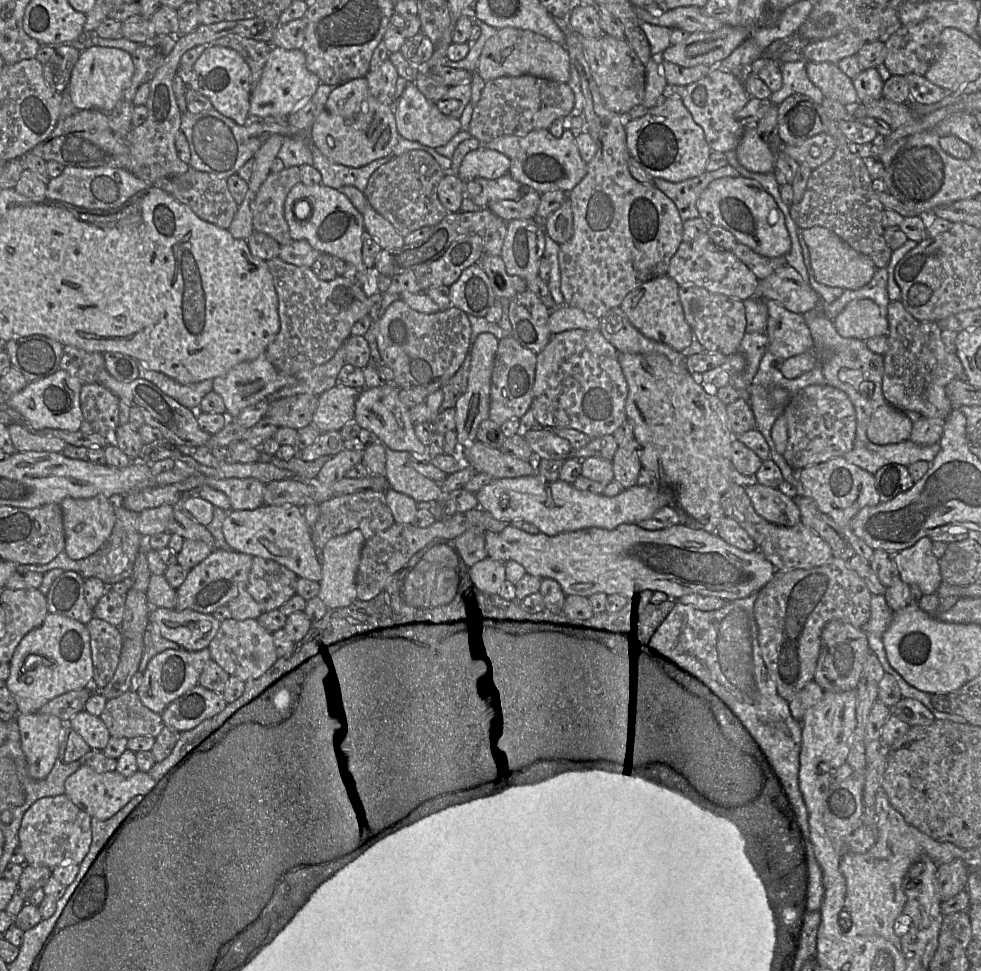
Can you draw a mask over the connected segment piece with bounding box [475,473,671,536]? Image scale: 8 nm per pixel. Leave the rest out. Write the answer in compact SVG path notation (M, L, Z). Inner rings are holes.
M537 473L530 476L495 479L475 495L479 507L494 518L508 523L524 520L550 536L590 527L612 530L620 524L637 524L650 518L660 508L671 504L669 494L661 490L651 490L646 486L634 485L614 497L607 497L603 494L580 491L560 479L548 482Z

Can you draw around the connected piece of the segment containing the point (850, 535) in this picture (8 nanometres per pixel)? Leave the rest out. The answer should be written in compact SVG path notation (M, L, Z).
M836 457L827 462L803 468L799 473L803 496L815 501L821 512L829 516L844 532L854 550L866 561L870 561L874 549L854 534L850 527L852 518L864 507L877 506L881 503L876 489L875 476L868 471Z

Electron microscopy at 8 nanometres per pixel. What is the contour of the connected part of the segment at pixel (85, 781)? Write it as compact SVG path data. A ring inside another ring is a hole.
M80 766L79 769L66 779L64 794L76 807L91 818L107 820L134 797L147 794L155 786L155 783L156 781L147 772L137 771L130 776L123 776L117 771L97 773L90 767Z

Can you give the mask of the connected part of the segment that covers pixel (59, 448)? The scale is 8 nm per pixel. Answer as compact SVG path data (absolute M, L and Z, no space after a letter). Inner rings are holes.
M10 424L7 428L17 452L62 452L67 445L59 438L38 435L23 424Z

